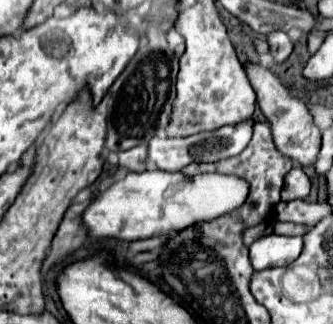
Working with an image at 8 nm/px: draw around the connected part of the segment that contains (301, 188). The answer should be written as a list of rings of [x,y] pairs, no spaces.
[[[293,167],[287,175],[285,175],[285,185],[281,191],[281,199],[283,201],[293,201],[293,199],[305,199],[311,191],[311,181],[305,175],[305,171],[301,167]]]

